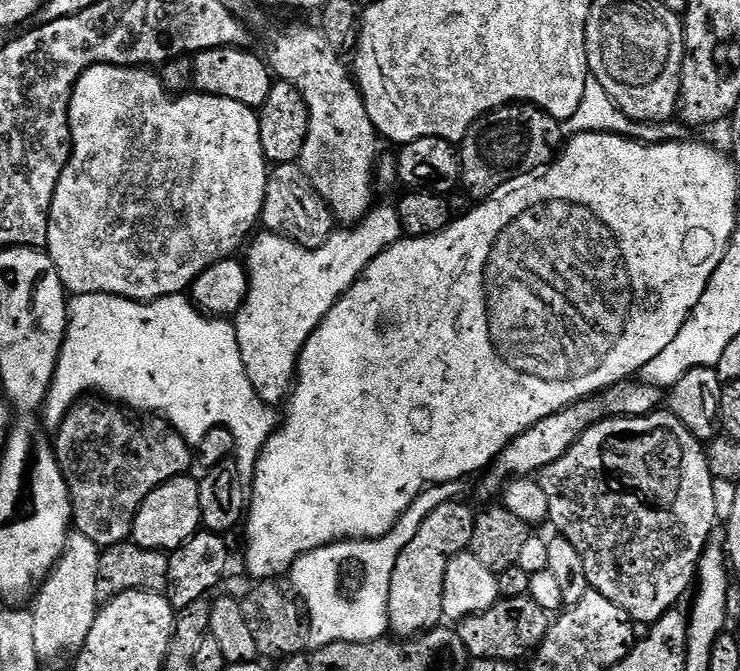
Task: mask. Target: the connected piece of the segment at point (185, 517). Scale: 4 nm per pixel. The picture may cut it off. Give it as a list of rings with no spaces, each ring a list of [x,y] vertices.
[[[192,474],[175,476],[158,486],[142,502],[132,527],[131,543],[150,551],[176,552],[191,536],[201,531],[200,480]]]

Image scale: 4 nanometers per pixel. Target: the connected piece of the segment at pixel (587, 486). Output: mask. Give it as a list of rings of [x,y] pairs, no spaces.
[[[657,410],[648,416],[617,416],[606,420],[598,421],[594,426],[590,426],[558,458],[558,462],[550,462],[538,474],[538,479],[542,490],[546,490],[546,498],[550,498],[550,510],[548,511],[551,523],[556,523],[555,531],[564,536],[582,554],[582,566],[586,566],[586,578],[588,587],[593,592],[602,594],[614,602],[614,606],[622,606],[626,614],[637,625],[655,625],[655,620],[660,620],[684,595],[689,595],[690,589],[696,583],[696,570],[700,566],[700,559],[704,553],[704,547],[713,539],[712,531],[718,527],[716,511],[714,510],[714,477],[708,465],[708,453],[705,445],[696,439],[678,417],[673,416],[667,410]]]

